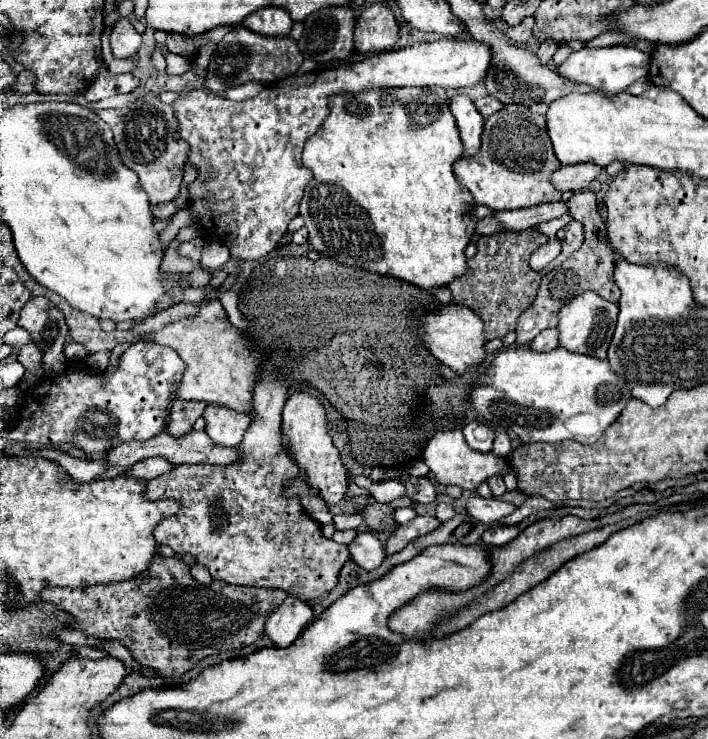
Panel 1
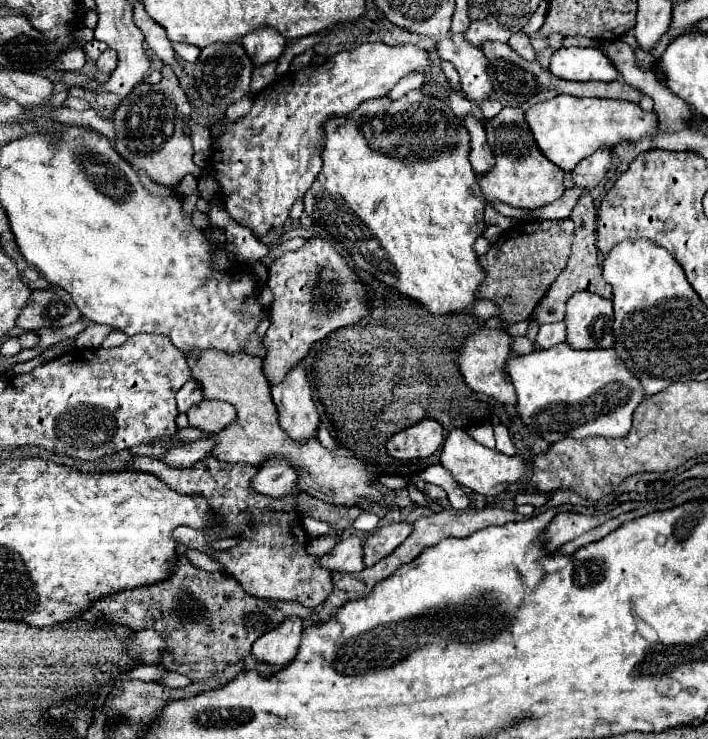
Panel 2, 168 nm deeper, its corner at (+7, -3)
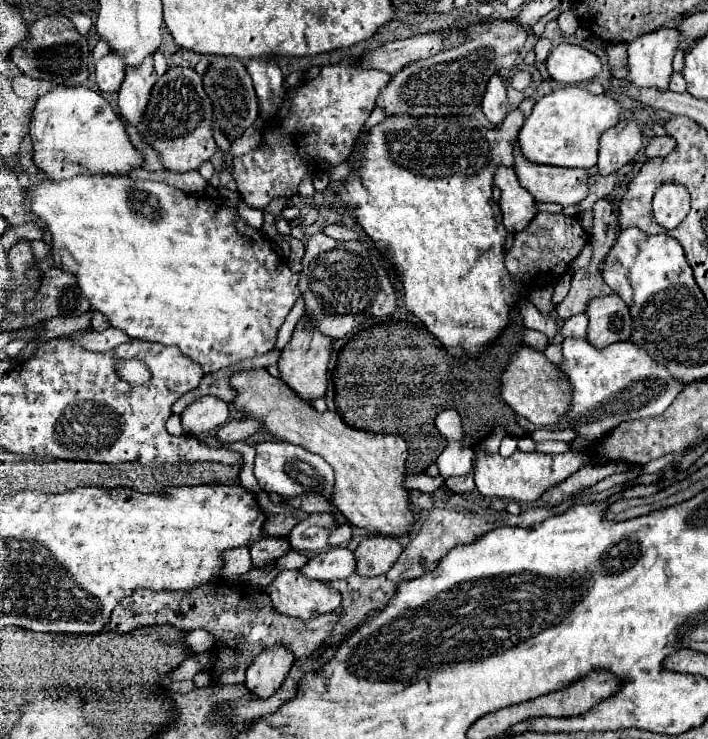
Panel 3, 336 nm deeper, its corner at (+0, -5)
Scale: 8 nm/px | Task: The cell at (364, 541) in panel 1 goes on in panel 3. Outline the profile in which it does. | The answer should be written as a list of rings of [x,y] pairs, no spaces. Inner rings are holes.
[[[332,547],[328,551],[322,551],[320,555],[312,557],[300,573],[306,579],[316,579],[316,581],[332,581],[332,579],[344,579],[352,575],[356,569],[356,559],[354,553],[346,547]]]

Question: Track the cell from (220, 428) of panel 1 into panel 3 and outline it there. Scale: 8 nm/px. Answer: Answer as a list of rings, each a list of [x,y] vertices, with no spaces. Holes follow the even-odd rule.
[[[210,395],[190,403],[180,415],[184,435],[194,435],[194,437],[214,431],[216,427],[224,425],[228,417],[230,417],[228,405],[218,397],[210,397]]]

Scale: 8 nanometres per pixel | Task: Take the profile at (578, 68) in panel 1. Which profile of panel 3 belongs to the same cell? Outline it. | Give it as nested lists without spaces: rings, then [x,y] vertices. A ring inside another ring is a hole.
[[[560,43],[552,49],[546,59],[546,69],[550,77],[558,83],[580,83],[590,81],[602,71],[600,59],[584,47],[572,43]]]

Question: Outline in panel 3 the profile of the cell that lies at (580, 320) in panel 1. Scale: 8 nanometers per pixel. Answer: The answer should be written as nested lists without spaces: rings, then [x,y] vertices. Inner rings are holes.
[[[612,293],[608,297],[596,297],[586,309],[590,317],[586,339],[596,347],[608,347],[616,341],[630,339],[632,317],[628,305],[620,295]]]

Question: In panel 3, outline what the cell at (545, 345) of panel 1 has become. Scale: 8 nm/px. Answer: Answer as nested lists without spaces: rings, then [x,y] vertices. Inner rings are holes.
[[[580,313],[576,317],[570,317],[568,321],[564,321],[560,333],[564,337],[584,337],[588,331],[588,315]]]

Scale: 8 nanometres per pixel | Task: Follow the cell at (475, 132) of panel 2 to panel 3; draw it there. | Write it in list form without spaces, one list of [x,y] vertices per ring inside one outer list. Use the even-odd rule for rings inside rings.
[[[508,167],[498,169],[494,183],[502,189],[500,209],[502,209],[504,227],[510,233],[522,231],[532,221],[532,217],[536,215],[534,197],[518,183],[516,173]]]

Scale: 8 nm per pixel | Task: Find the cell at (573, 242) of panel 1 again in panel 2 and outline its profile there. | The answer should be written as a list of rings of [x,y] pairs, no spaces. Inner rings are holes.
[[[561,219],[561,221],[547,221],[547,223],[523,223],[521,227],[515,227],[511,233],[503,233],[499,241],[495,241],[485,255],[479,257],[479,265],[487,271],[487,277],[477,289],[477,299],[491,299],[499,309],[499,327],[497,329],[509,329],[515,323],[527,321],[541,299],[541,295],[547,291],[549,281],[553,281],[559,271],[565,267],[573,243],[573,221]]]

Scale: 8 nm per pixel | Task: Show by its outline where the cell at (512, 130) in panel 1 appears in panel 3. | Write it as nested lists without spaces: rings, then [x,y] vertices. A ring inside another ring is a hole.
[[[518,143],[514,145],[514,157],[520,185],[532,193],[536,203],[560,203],[568,207],[588,195],[588,169],[534,165],[520,157]]]

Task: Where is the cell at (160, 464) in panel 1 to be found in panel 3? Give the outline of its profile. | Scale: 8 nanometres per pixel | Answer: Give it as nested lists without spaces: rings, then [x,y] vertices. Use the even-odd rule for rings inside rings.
[[[242,417],[242,419],[232,419],[226,425],[222,425],[222,429],[218,431],[218,437],[222,441],[240,441],[240,439],[252,437],[260,429],[262,429],[262,423],[258,419]]]

